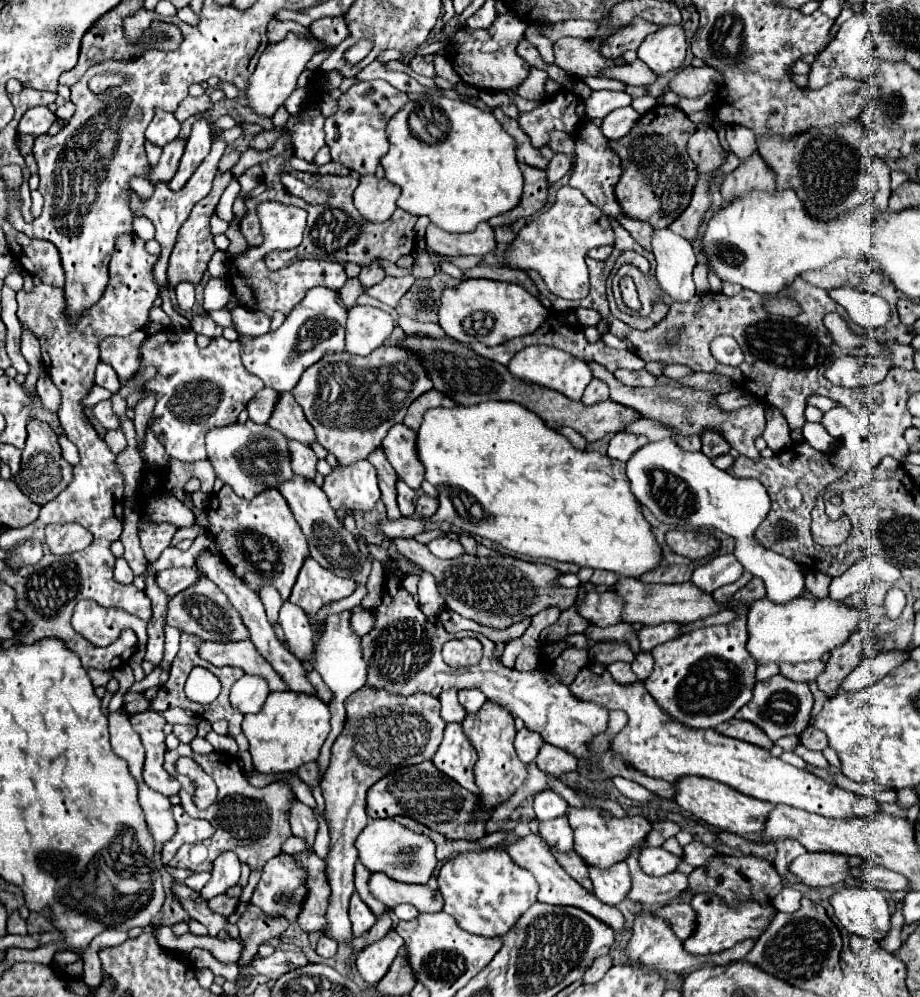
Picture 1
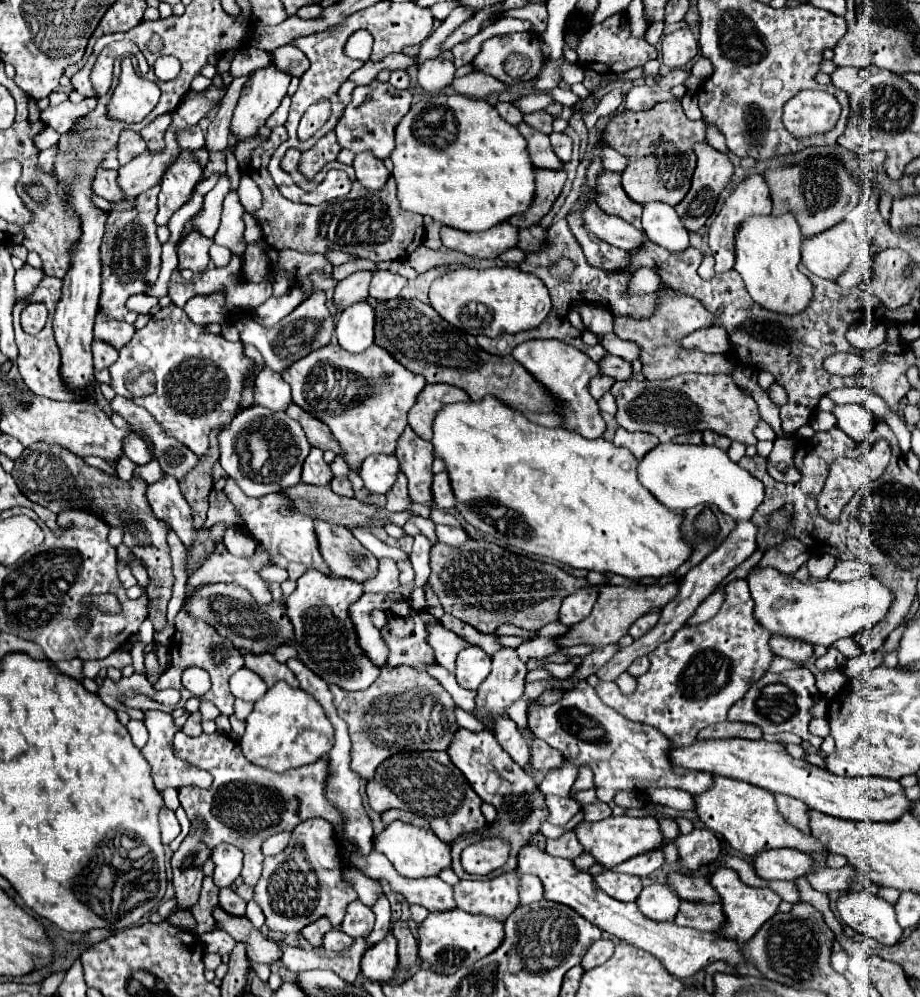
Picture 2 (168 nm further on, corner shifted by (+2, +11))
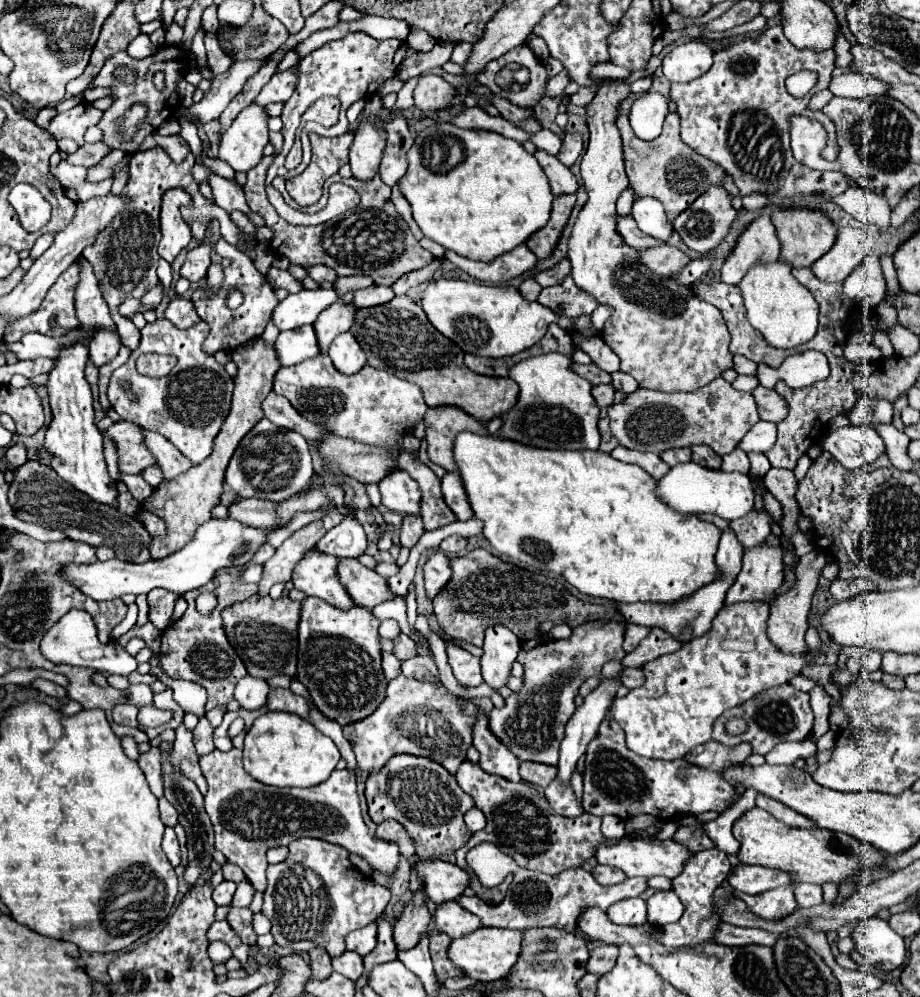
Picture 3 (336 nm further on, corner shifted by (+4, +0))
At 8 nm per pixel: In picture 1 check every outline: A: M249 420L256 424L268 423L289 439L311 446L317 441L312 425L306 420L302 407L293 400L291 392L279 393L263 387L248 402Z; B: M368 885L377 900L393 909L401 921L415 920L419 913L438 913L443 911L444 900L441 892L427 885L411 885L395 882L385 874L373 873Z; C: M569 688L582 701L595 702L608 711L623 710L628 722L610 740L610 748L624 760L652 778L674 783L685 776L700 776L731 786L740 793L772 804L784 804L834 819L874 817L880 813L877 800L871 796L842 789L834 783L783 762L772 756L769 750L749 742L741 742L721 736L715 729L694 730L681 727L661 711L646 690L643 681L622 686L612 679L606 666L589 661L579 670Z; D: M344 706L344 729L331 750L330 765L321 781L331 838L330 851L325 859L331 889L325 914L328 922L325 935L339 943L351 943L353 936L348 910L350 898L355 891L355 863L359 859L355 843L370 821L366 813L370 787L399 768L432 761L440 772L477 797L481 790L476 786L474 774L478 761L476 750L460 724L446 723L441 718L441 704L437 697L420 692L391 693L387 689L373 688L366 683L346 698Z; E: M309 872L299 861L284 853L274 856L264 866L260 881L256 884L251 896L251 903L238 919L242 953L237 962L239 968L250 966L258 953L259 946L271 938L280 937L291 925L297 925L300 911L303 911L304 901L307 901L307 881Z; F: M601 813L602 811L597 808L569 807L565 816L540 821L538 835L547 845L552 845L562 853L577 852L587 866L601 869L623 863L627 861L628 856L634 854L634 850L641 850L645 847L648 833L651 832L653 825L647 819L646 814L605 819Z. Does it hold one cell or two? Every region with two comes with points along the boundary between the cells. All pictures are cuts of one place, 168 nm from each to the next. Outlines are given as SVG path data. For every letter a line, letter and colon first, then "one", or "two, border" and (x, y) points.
A: two, border (280, 393), (274, 408), (268, 422)
B: two, border (393, 909), (399, 903), (410, 903), (418, 913)
C: one
D: two, border (447, 723), (443, 729), (441, 741), (431, 760)
E: two, border (251, 902), (268, 918), (284, 918), (290, 925)
F: two, border (567, 815), (572, 830), (573, 850)

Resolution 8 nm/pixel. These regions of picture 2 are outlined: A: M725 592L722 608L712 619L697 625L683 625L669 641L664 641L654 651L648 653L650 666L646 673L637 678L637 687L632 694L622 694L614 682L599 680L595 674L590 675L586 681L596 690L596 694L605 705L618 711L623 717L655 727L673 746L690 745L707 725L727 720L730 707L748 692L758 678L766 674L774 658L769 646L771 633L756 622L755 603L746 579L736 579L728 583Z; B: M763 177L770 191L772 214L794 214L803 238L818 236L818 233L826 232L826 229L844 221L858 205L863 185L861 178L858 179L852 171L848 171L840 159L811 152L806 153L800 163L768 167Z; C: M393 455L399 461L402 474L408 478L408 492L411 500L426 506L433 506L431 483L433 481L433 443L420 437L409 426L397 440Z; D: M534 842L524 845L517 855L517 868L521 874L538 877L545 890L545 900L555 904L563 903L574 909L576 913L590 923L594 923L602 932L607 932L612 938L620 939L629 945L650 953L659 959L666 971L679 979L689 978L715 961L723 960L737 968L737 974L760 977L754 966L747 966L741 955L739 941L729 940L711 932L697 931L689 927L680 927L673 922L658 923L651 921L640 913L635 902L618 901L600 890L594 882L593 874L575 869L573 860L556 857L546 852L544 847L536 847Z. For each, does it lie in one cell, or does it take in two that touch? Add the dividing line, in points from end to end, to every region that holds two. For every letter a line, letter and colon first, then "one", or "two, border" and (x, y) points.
A: one
B: one
C: one
D: one

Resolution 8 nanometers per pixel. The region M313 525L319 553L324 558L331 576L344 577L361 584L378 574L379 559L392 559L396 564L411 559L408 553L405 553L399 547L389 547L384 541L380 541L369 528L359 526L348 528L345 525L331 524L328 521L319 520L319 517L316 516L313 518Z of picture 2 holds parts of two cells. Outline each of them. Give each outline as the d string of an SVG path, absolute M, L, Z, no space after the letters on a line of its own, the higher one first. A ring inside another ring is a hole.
M314 516L318 550L331 576L363 583L378 574L378 560L345 525L331 524Z
M357 526L351 528L351 531L354 533L354 537L356 537L370 553L375 555L376 559L392 559L396 564L411 559L408 553L399 549L399 547L389 547L384 541L380 541L369 528Z

